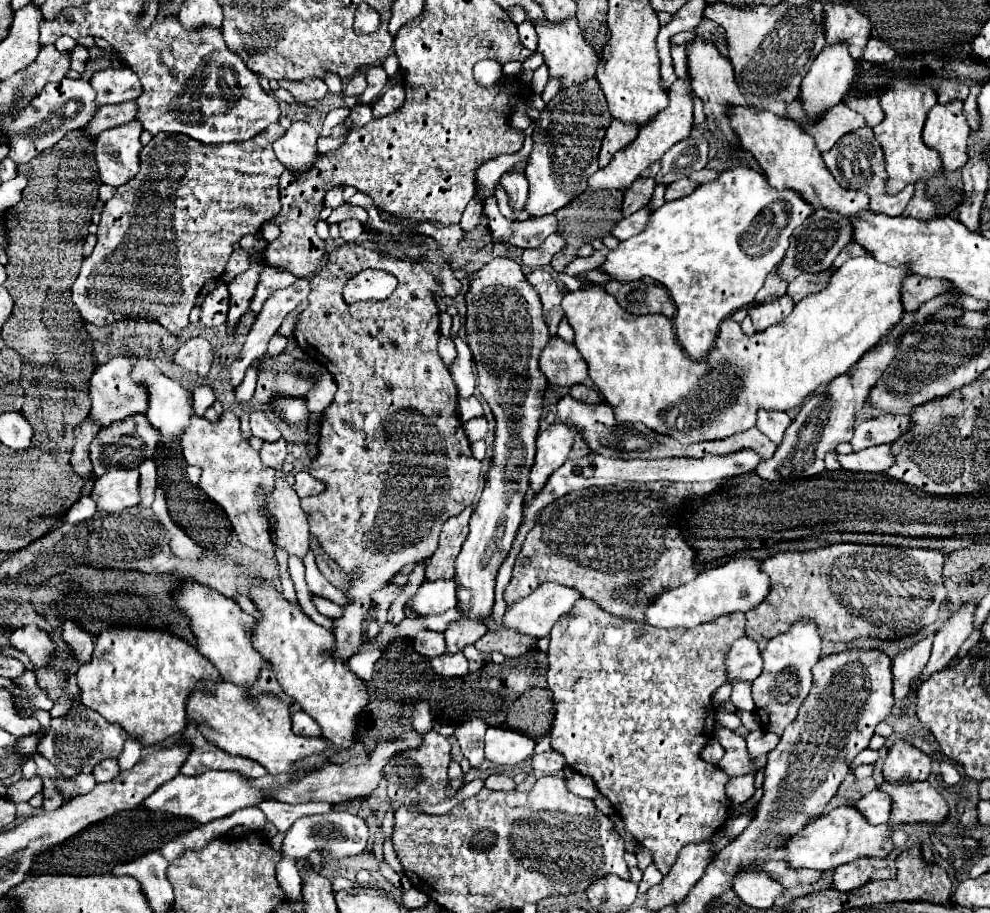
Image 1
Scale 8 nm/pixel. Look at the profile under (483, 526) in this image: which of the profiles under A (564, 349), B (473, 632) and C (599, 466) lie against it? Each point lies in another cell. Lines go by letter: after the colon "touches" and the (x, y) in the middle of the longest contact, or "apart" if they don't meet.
A: touches (539, 364)
B: touches (471, 619)
C: touches (503, 561)

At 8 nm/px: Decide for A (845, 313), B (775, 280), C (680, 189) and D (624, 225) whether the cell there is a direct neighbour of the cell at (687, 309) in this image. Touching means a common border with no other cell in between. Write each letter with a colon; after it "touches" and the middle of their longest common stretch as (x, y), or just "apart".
A: touches (687, 352)
B: touches (763, 284)
C: touches (683, 197)
D: touches (640, 231)

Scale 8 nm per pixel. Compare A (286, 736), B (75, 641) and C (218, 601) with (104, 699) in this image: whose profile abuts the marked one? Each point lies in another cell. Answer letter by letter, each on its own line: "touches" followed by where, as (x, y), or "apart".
A: touches (198, 690)
B: touches (91, 654)
C: touches (210, 662)

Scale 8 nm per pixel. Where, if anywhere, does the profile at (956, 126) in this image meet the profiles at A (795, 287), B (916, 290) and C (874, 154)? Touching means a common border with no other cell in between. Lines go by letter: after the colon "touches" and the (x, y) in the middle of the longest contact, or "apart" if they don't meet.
A: apart
B: apart
C: apart

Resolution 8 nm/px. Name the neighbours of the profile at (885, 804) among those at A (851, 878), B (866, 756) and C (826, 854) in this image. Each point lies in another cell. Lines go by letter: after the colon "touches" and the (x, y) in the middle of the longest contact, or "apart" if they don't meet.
A: apart
B: apart
C: touches (867, 818)

